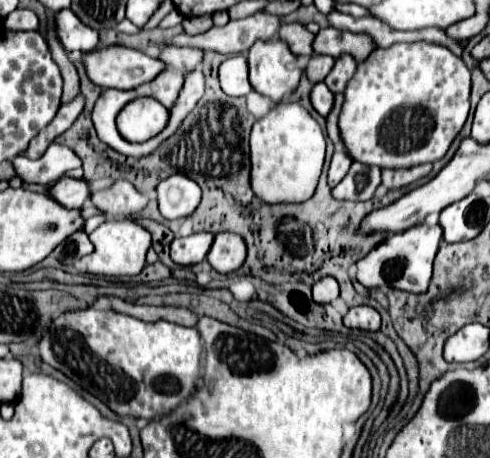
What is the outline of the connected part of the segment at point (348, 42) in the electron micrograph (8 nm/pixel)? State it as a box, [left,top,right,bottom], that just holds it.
[313,26,377,62]

